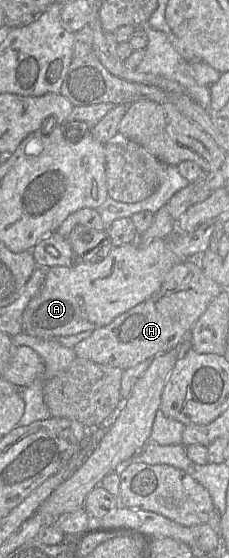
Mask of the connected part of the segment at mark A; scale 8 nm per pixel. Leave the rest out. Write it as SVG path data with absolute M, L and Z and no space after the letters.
M156 239L148 245L133 242L114 246L107 257L98 263L50 267L46 269L43 286L24 310L23 332L41 339L56 339L104 327L157 292L168 272L179 262L181 260L167 247L165 239Z

